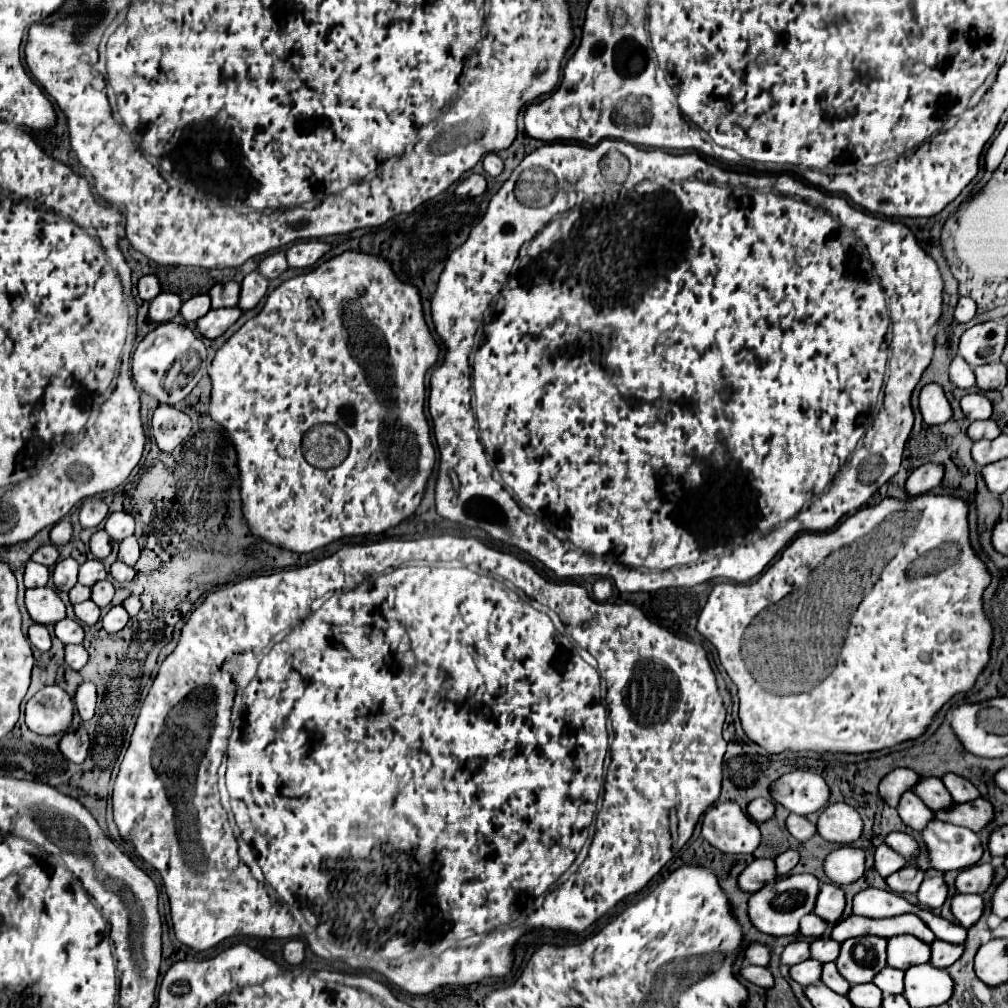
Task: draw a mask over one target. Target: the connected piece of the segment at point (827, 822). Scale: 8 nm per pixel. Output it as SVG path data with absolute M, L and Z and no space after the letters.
M833 803L821 813L817 831L825 841L851 845L863 833L863 819L847 803Z

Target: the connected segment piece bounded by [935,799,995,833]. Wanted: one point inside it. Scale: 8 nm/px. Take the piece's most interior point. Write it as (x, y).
(976, 815)

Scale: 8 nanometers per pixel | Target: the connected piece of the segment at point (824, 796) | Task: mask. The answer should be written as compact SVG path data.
M793 771L771 785L771 797L797 815L811 815L827 805L829 787L825 779L811 771Z

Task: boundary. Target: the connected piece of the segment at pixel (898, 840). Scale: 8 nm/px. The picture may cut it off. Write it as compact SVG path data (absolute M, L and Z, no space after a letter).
M889 833L887 839L885 839L885 843L889 847L893 847L895 851L899 851L905 859L919 855L919 843L917 843L917 839L913 839L907 833Z

